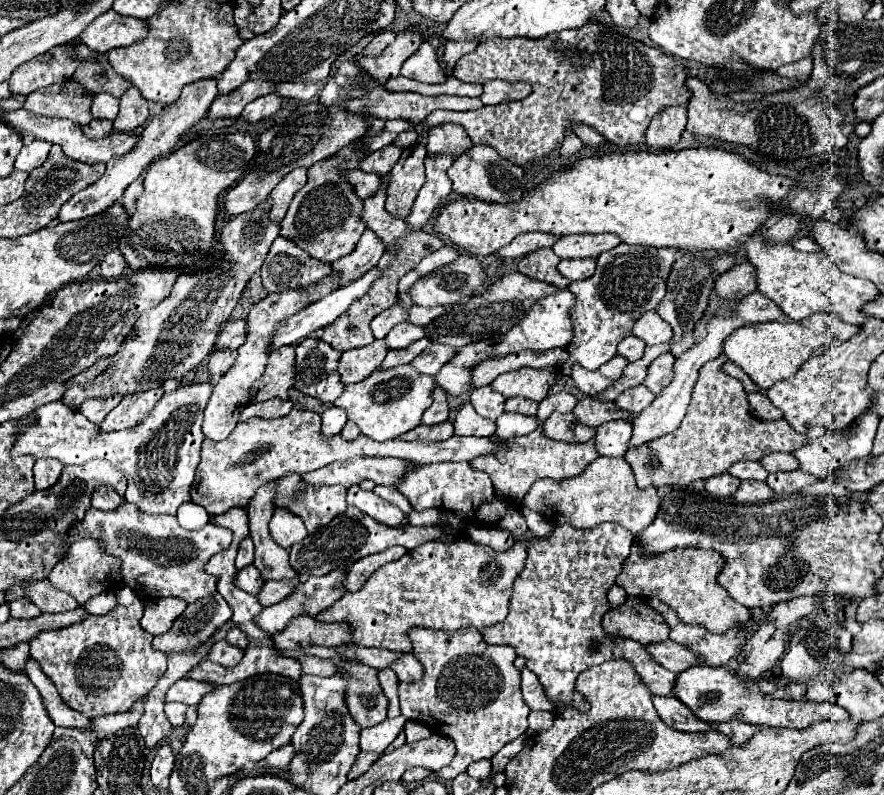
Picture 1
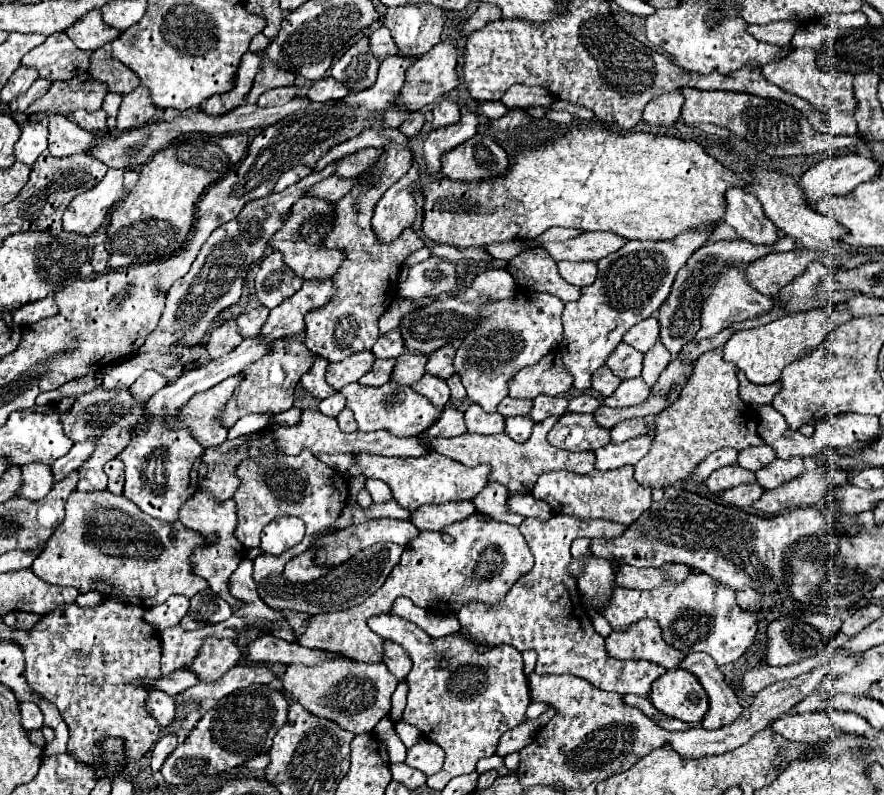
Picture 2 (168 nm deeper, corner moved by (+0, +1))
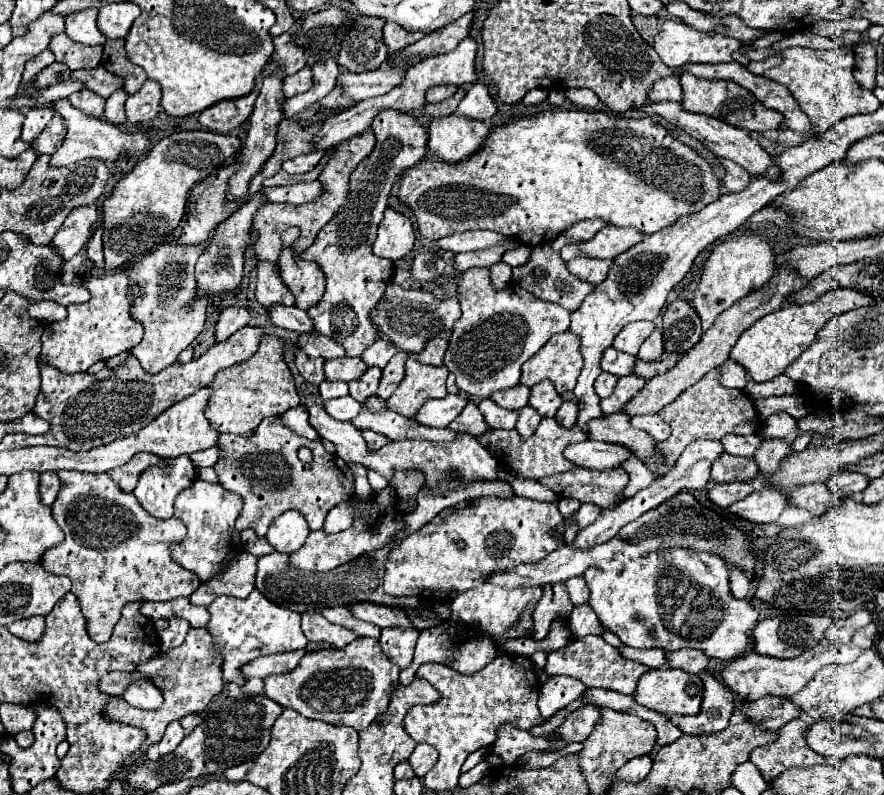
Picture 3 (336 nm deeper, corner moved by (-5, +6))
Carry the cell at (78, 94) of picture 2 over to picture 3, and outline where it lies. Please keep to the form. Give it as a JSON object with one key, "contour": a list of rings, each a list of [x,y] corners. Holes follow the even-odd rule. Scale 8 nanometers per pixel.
{"contour":[[[105,67],[73,71],[73,77],[79,79],[79,81],[83,81],[87,85],[87,89],[95,91],[103,99],[107,99],[113,91],[117,91],[117,89],[123,87],[123,79],[117,77],[117,75],[111,75]]]}

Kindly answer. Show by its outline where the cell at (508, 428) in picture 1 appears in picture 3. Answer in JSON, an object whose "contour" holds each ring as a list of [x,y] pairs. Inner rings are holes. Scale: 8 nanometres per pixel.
{"contour":[[[523,407],[515,429],[517,429],[523,437],[531,437],[531,433],[537,429],[537,425],[541,423],[541,419],[543,419],[543,417],[541,417],[533,407]]]}

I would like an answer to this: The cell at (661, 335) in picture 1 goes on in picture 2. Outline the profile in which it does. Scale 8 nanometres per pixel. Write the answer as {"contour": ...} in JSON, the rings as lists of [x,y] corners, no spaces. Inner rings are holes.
{"contour":[[[652,316],[652,318],[646,318],[638,324],[634,324],[626,334],[624,334],[624,342],[638,348],[640,352],[648,352],[660,338],[660,324],[658,320]]]}

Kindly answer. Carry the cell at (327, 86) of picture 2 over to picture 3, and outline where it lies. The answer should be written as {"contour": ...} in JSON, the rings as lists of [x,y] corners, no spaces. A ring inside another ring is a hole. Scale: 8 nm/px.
{"contour":[[[375,69],[375,71],[363,71],[363,73],[341,73],[339,81],[347,85],[347,97],[357,97],[357,101],[385,95],[391,89],[399,87],[405,79],[405,71],[399,69]]]}

